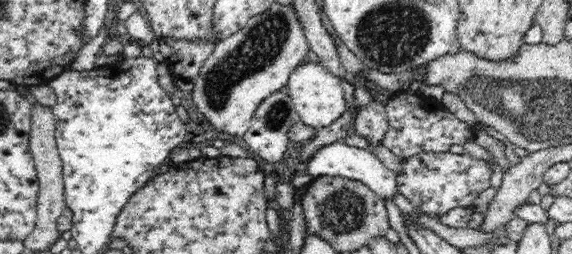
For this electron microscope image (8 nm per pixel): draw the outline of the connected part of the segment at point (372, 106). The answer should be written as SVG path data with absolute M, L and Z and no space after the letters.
M370 100L364 108L354 109L352 132L368 141L368 148L381 144L389 130L385 104Z

